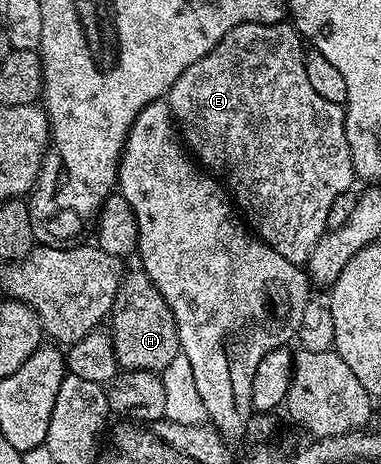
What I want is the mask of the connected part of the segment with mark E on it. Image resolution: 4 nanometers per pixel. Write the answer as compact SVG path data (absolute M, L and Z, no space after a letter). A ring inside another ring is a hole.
M245 23L233 27L209 55L197 59L193 67L189 67L173 83L170 93L165 98L171 107L171 115L175 118L175 124L185 142L186 148L197 158L198 164L204 170L210 171L225 186L232 202L237 206L238 212L245 218L246 224L257 234L259 240L267 242L277 255L289 259L289 263L302 266L307 257L313 251L317 239L327 229L329 219L329 207L333 207L333 199L337 195L348 192L351 184L356 184L355 168L351 158L349 139L345 139L345 109L337 103L329 103L329 99L321 99L313 86L309 84L309 78L305 76L305 42L300 37L294 25L280 23L278 25L266 25L265 23Z

